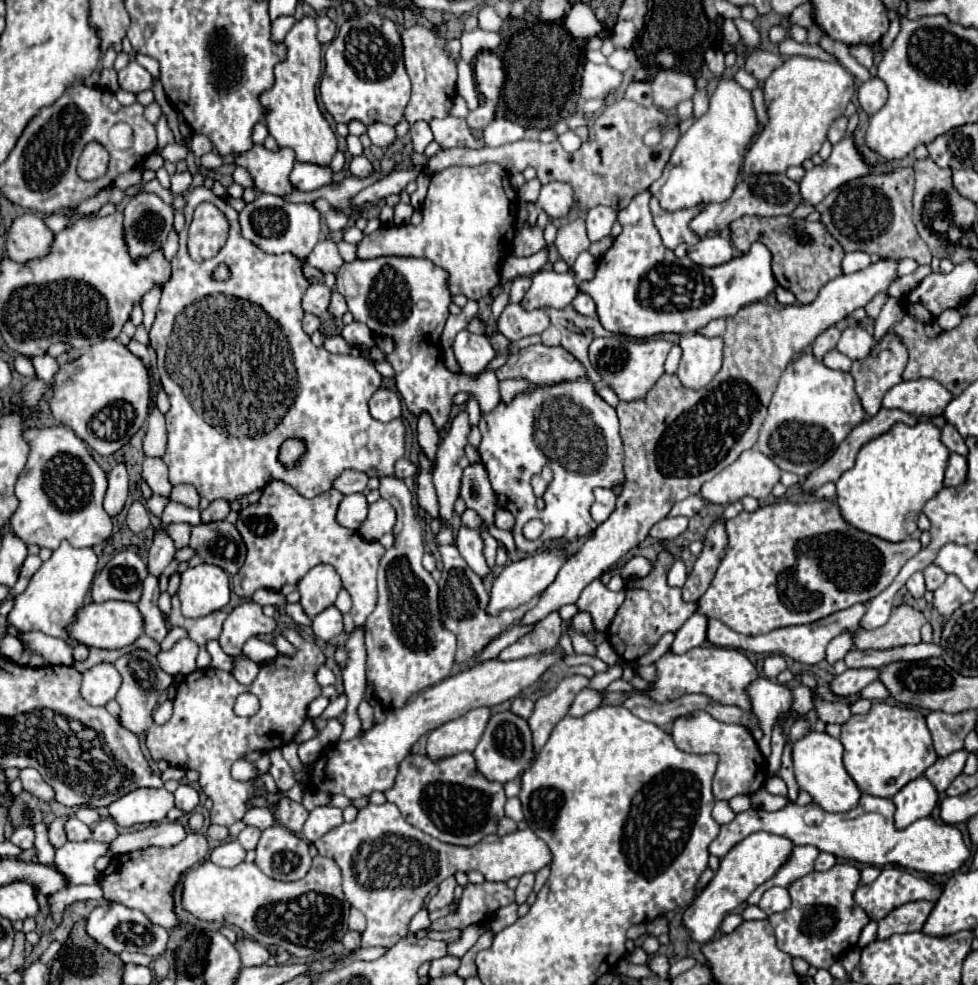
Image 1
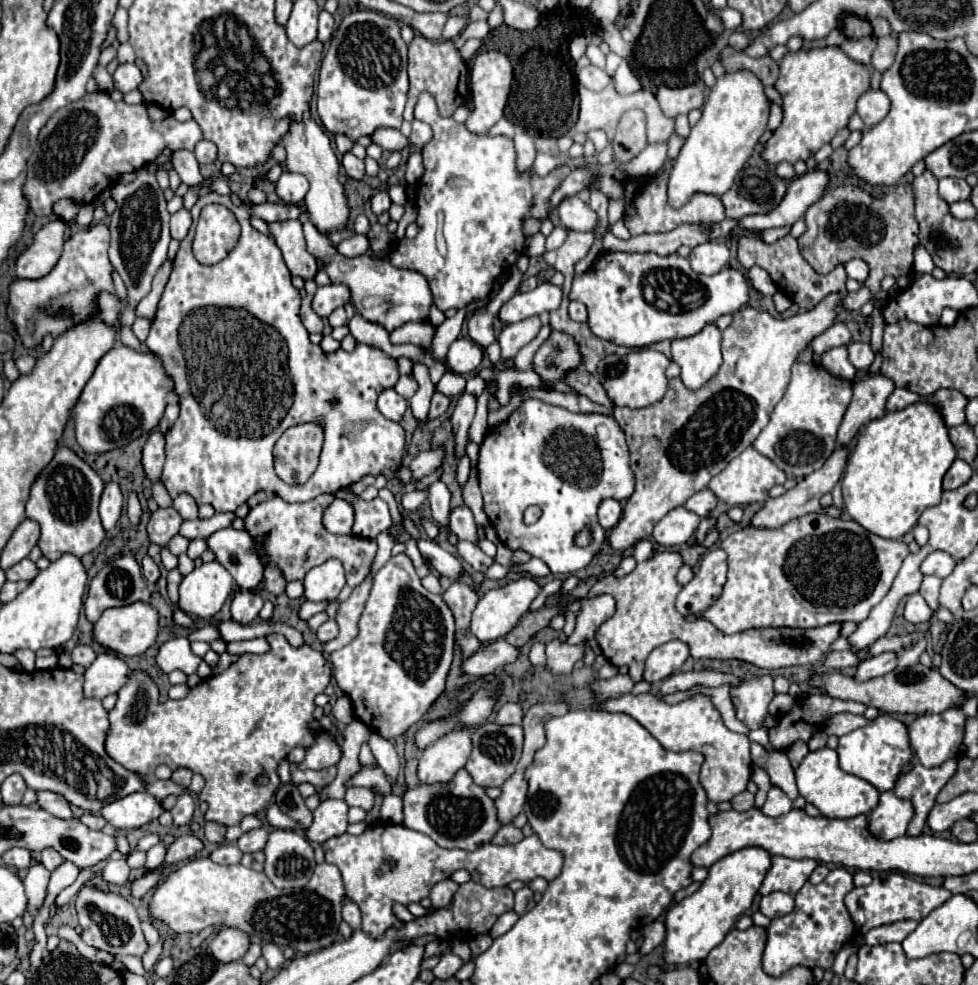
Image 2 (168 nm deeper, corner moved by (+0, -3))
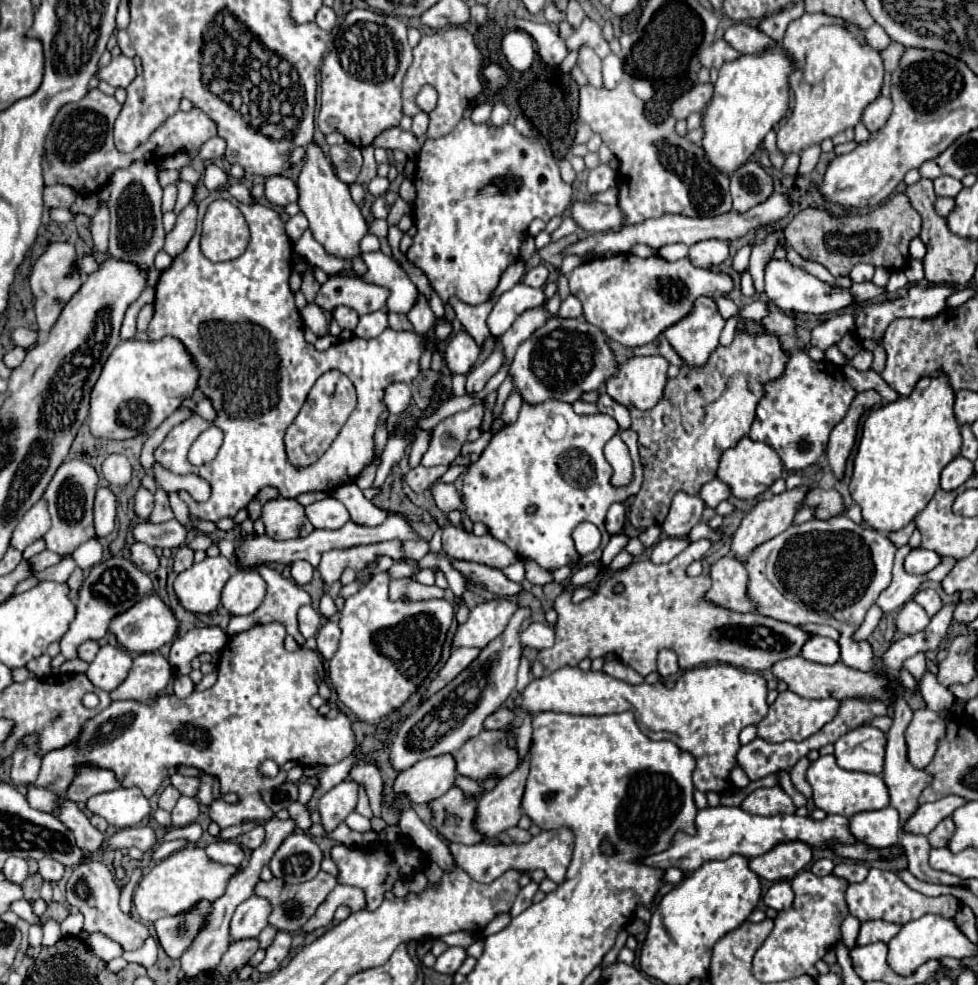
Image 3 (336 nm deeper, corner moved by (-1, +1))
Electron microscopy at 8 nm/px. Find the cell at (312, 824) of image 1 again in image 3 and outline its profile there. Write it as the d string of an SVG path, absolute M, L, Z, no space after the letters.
M343 781L335 785L331 791L327 791L317 803L323 829L329 833L337 825L341 825L345 817L355 809L355 805L357 805L357 783L355 781L351 783Z

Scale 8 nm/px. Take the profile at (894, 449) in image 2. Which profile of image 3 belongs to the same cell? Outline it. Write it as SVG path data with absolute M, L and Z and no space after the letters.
M947 377L937 379L921 379L915 391L909 397L899 397L893 403L881 405L873 409L863 423L863 435L859 441L859 449L853 461L853 477L849 483L849 491L853 501L861 507L863 521L881 531L893 533L903 529L907 523L915 519L915 515L933 499L939 489L939 475L947 463L951 463L961 451L961 433L959 423L953 415L955 393L947 383Z

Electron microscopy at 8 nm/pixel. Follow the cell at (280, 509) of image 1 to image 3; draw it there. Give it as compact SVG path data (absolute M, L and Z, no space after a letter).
M277 497L271 499L263 505L263 513L261 513L261 521L265 523L265 533L273 539L297 539L297 537L307 537L315 527L309 523L307 515L305 515L305 507L297 501L297 499L285 499L285 497Z

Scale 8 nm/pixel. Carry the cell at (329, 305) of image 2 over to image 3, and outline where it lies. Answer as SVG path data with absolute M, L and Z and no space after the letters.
M335 275L321 285L315 297L315 303L323 311L333 311L335 307L345 305L355 309L359 315L367 315L367 313L383 309L387 295L389 291L385 287L365 283L359 277Z

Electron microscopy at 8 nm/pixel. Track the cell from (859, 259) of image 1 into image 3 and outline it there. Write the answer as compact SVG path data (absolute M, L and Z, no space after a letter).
M857 263L857 265L851 269L849 277L851 277L855 283L871 281L871 277L873 277L873 265L869 265L869 263Z

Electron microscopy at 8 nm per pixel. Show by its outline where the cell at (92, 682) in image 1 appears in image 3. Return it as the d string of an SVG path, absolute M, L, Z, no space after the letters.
M103 645L93 663L89 665L87 677L95 687L103 691L113 691L115 687L119 687L119 683L123 683L129 669L131 669L131 657L123 649Z

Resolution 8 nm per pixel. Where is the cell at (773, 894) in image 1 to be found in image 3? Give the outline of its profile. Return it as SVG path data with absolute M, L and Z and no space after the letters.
M787 881L773 883L773 887L765 893L763 901L765 901L767 907L771 907L771 909L775 909L775 911L789 909L791 903L793 903L793 889L791 889L791 883L787 883Z

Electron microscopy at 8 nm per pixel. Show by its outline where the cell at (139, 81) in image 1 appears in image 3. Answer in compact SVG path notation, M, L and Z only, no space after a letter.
M119 55L119 57L113 57L111 63L103 69L99 69L97 77L107 81L109 85L113 87L129 87L129 83L135 79L135 63L133 59L125 57L125 55Z

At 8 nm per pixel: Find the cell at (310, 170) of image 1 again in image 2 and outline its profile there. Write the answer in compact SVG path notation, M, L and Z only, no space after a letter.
M284 171L276 183L276 195L288 205L300 205L308 191L308 179L298 173Z

